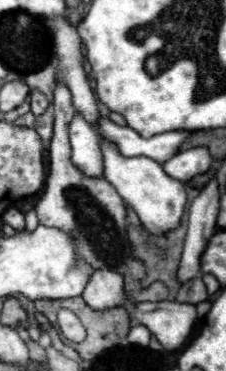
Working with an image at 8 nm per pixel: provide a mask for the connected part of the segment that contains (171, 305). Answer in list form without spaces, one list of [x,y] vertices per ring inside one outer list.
[[[143,301],[129,309],[131,319],[145,325],[163,345],[165,351],[177,351],[191,335],[197,319],[195,305],[177,301]]]

